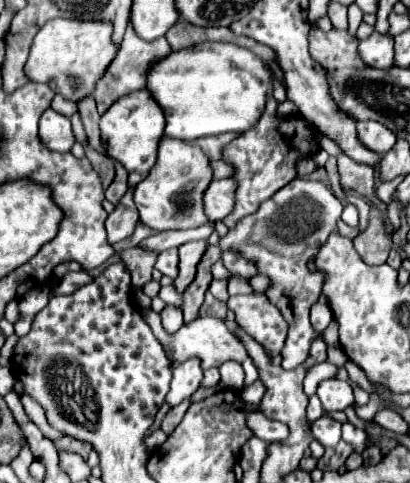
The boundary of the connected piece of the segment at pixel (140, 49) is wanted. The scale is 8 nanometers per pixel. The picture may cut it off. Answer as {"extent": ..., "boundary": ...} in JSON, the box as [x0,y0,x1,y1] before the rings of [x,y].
{"extent":[94,27,170,113],"boundary":[[[128,27],[122,47],[116,53],[114,61],[108,65],[108,69],[104,71],[104,75],[98,79],[96,89],[94,89],[94,99],[98,103],[98,113],[104,113],[114,101],[118,101],[124,95],[130,95],[134,91],[144,89],[144,69],[150,61],[154,61],[156,57],[164,57],[170,53],[170,45],[164,41],[142,41],[140,37],[136,37],[134,29]]]}

